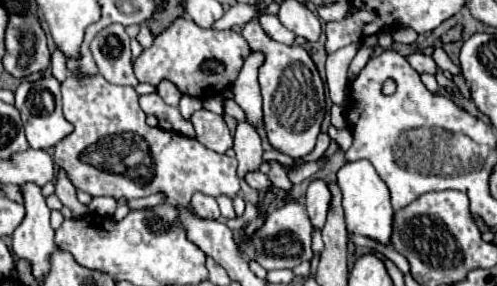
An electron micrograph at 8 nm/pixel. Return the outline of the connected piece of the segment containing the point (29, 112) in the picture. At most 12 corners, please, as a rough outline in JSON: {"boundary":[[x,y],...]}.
{"boundary":[[56,78],[22,82],[16,108],[28,144],[48,150],[72,132]]}

